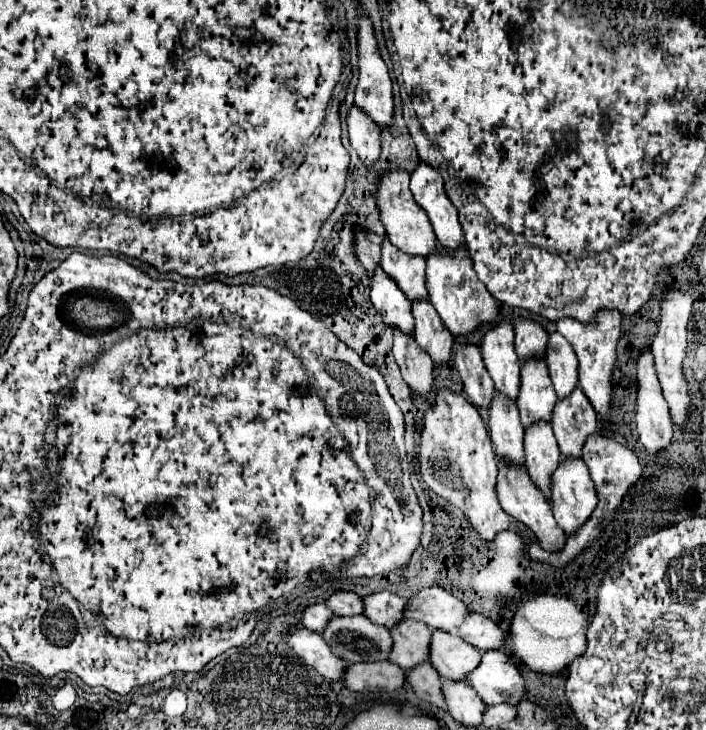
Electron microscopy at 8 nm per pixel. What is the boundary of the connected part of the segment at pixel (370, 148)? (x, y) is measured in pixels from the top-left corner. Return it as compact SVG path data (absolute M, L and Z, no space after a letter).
M353 105L347 115L347 125L349 125L351 147L357 151L357 155L367 167L373 165L381 153L377 123L367 113L363 113L357 105Z

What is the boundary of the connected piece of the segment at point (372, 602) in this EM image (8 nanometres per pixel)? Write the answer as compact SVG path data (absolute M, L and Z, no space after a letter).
M379 591L379 593L367 595L361 601L363 601L363 615L377 625L393 627L403 617L405 599L401 599L389 591Z

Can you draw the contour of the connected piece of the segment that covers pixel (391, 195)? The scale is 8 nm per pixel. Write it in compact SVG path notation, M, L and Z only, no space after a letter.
M389 169L381 175L377 181L375 203L381 213L381 223L393 245L411 255L429 255L435 249L435 233L429 225L427 213L417 205L417 201L413 201L413 193L409 189L409 173L405 169Z

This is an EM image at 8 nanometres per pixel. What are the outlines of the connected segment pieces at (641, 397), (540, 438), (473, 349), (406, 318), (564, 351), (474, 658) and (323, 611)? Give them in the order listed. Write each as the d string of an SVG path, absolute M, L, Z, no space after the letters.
M645 347L637 359L637 433L639 433L639 441L641 445L647 449L649 455L657 455L661 449L665 449L673 437L673 421L669 415L669 407L667 401L661 393L661 385L657 379L657 371L655 371L655 361L653 361L653 353L651 347Z
M535 421L525 429L525 465L533 483L549 499L549 481L561 459L549 421Z
M457 341L453 347L453 355L455 355L453 367L459 371L459 377L463 379L463 387L471 403L475 407L487 409L493 395L493 381L483 365L479 345Z
M377 265L375 275L371 277L371 303L389 327L397 325L399 329L405 329L405 333L413 333L411 303L381 265Z
M549 333L549 345L545 349L545 363L553 379L559 397L569 395L577 385L577 357L569 341L561 333Z
M439 629L431 633L429 663L443 679L465 679L465 673L471 673L471 669L477 667L479 657L481 653L465 643L461 637Z
M309 605L309 607L303 611L301 623L303 623L303 627L307 627L307 629L311 629L311 631L321 633L321 629L327 625L329 617L333 617L333 611L331 611L327 605Z

